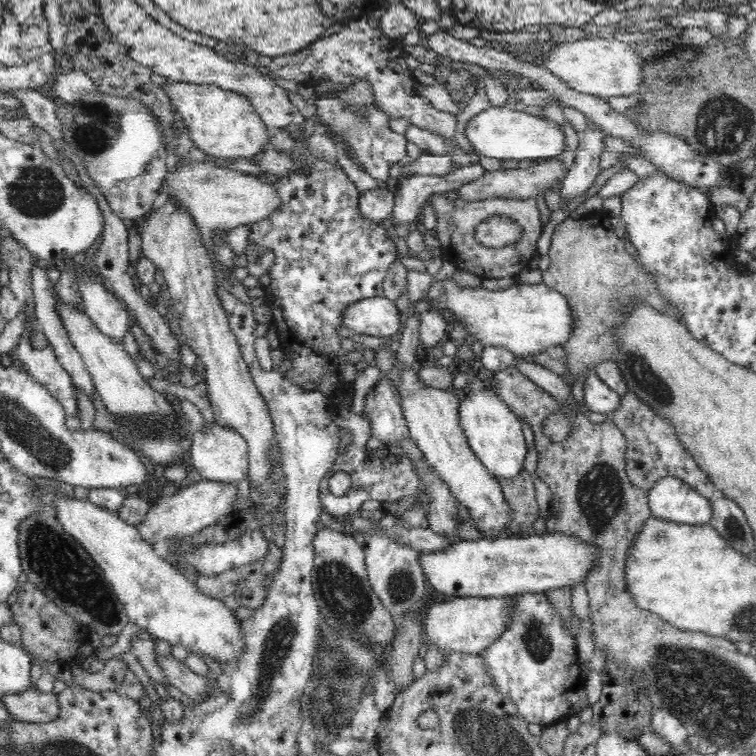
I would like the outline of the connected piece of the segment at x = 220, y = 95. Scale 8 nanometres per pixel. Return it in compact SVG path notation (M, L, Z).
M167 81L162 85L171 105L188 129L196 148L212 157L250 159L262 153L271 142L267 126L248 97L215 84Z

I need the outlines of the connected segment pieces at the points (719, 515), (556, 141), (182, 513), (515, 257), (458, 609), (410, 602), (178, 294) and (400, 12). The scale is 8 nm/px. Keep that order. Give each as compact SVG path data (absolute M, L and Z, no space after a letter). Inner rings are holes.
M722 495L712 503L710 523L742 555L752 555L755 550L754 535L748 519L738 503Z
M492 104L468 121L465 134L478 155L499 160L554 158L567 150L566 134L554 121L544 119L543 116L532 116L525 111Z
M200 480L197 484L180 489L173 496L160 496L150 504L148 514L136 524L136 528L140 536L151 545L160 540L187 537L198 531L205 532L209 526L217 524L220 516L231 514L232 508L238 504L237 494L237 484Z
M447 191L436 193L428 198L433 211L437 215L435 226L436 237L440 241L438 254L452 262L456 268L464 269L481 278L504 278L517 275L523 268L528 268L538 250L538 238L542 234L543 223L540 219L535 198L504 198L490 197L477 201L466 202L457 194ZM502 216L517 222L522 229L517 243L503 247L490 248L480 245L475 239L475 230L480 223L488 218Z
M456 597L432 605L423 619L423 630L432 647L438 647L442 652L476 654L486 650L486 646L502 636L512 612L510 597Z
M360 533L354 536L356 542L364 549L366 557L366 573L374 593L395 619L400 619L410 611L418 611L423 605L426 592L426 575L420 565L420 551L402 543L394 541L388 535L378 533Z
M168 199L163 205L158 205L144 218L144 222L139 225L139 235L141 236L141 247L143 254L151 260L158 269L162 270L165 278L165 293L168 295L172 309L182 335L186 338L187 344L198 357L206 369L206 374L202 376L206 381L208 397L214 409L215 423L219 426L234 429L246 439L249 448L249 480L250 485L260 488L271 471L271 460L269 452L274 440L273 421L266 402L257 390L253 377L250 375L247 362L243 360L243 353L239 346L236 335L230 327L228 315L222 307L220 295L216 293L215 268L212 267L212 260L202 244L202 233L200 227L194 223L194 218L188 213L186 207L178 205L174 199Z
M404 4L387 7L389 6L384 6L386 12L379 19L380 28L388 38L404 38L408 32L420 30L422 20Z

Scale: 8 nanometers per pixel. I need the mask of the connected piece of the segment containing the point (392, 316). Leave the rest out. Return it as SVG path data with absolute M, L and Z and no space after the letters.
M384 296L352 302L342 316L342 324L356 333L389 339L402 334L404 321L396 303Z

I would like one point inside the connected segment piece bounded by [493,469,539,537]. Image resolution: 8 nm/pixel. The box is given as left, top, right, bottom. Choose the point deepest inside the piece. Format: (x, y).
(520, 494)

